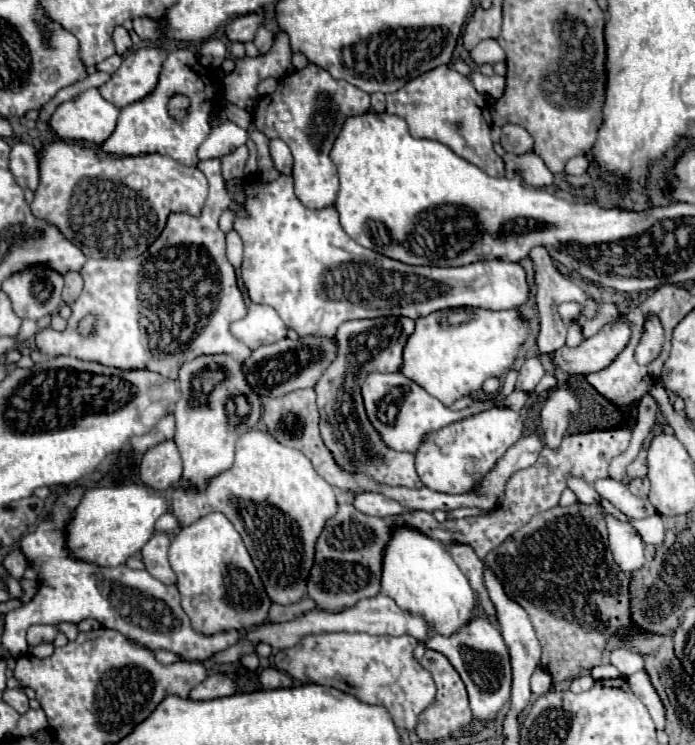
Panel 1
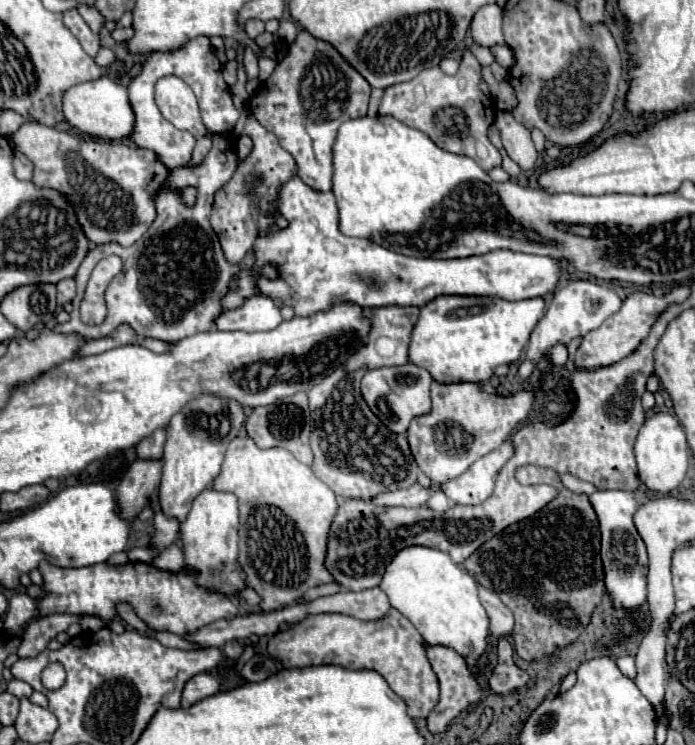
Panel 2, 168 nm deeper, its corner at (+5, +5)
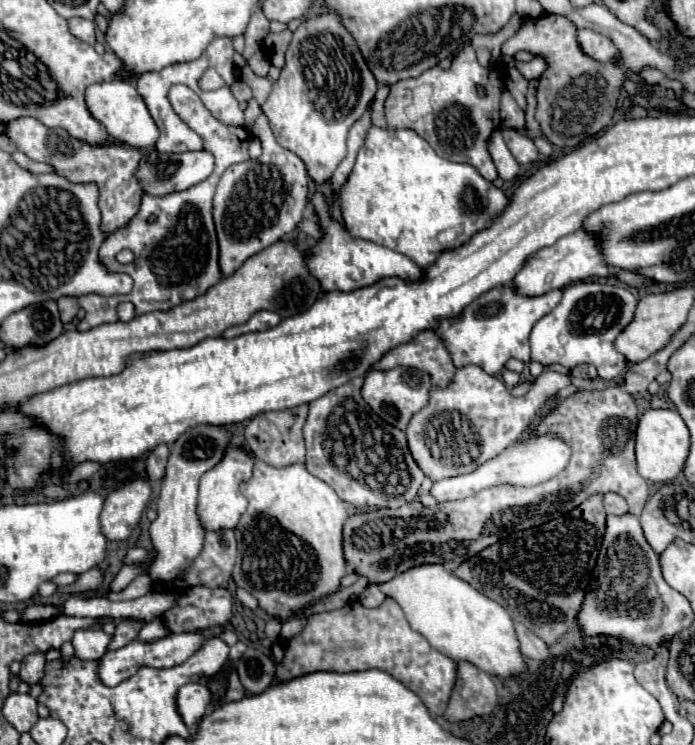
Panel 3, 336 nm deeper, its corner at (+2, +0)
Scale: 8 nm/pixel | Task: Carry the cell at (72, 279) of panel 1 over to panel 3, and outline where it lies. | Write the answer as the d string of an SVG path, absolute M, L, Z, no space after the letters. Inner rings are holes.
M65 296L65 298L59 298L57 300L57 304L59 304L59 314L61 314L61 322L63 324L69 324L75 316L77 316L77 298L69 298L69 296Z

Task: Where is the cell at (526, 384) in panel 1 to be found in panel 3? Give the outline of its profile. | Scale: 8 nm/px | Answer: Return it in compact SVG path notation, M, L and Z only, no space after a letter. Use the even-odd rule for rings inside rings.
M575 282L563 290L563 298L557 308L545 314L531 330L531 360L541 364L561 364L575 368L579 364L593 364L599 378L621 378L629 366L629 360L617 352L615 338L633 320L637 298L623 286L601 282Z

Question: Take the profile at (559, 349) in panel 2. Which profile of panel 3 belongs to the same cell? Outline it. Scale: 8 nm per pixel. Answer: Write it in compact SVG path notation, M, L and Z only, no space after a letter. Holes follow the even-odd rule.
M473 364L463 366L455 372L447 388L433 386L429 390L429 404L411 418L405 430L409 450L417 466L433 482L473 472L477 466L517 442L539 408L569 384L571 378L567 374L543 372L525 396L515 398L497 376L491 376Z

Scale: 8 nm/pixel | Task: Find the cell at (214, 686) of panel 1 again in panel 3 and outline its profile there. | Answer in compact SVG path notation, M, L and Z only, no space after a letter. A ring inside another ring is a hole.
M185 684L177 692L177 712L189 728L193 728L203 718L209 702L211 692L203 684Z

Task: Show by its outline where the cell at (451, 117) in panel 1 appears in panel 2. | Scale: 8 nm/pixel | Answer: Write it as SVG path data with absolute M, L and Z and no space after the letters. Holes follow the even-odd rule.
M466 51L460 65L464 67L454 77L448 77L438 65L434 65L418 73L414 81L390 85L390 89L384 91L378 113L392 115L408 127L426 133L444 151L472 157L484 171L488 171L502 163L498 149L486 137L486 131L492 123L490 119L494 115L492 101L478 89L478 81L482 79L482 75L476 57L470 51Z

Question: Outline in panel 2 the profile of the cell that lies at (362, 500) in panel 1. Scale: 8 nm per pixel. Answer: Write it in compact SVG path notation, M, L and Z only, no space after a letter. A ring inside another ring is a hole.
M418 483L408 489L396 489L396 491L384 491L372 497L372 503L378 507L422 507L432 493L436 493L436 487L430 487L428 491L422 489Z

